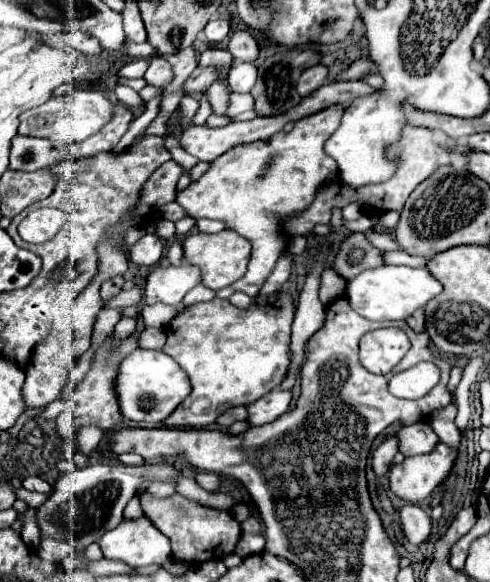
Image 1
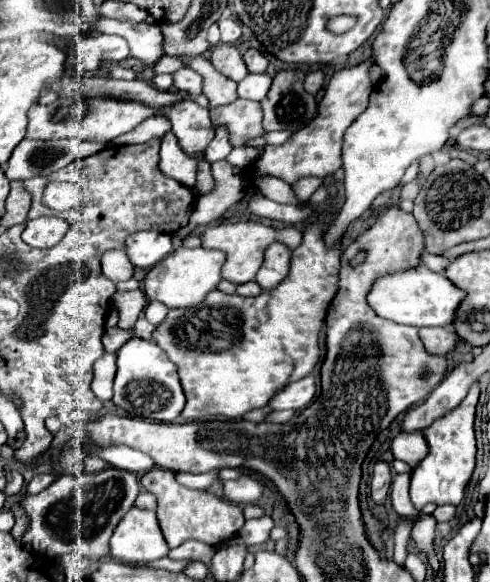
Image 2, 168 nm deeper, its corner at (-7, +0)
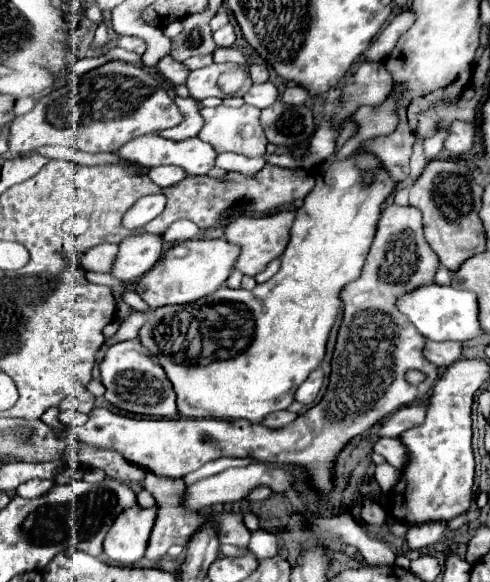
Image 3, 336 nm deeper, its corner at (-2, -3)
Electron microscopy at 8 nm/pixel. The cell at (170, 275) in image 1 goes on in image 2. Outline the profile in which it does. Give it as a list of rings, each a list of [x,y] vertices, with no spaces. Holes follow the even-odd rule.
[[[177,247],[163,261],[159,261],[143,279],[143,291],[147,299],[155,299],[165,303],[167,307],[193,307],[199,305],[209,291],[217,287],[221,281],[221,267],[225,263],[225,253],[219,249],[205,247]]]

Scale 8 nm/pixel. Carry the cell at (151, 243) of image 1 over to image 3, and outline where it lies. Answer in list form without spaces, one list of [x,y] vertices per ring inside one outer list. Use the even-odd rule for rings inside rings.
[[[134,234],[120,242],[120,252],[112,276],[122,282],[132,282],[146,274],[162,256],[162,238],[154,234]]]

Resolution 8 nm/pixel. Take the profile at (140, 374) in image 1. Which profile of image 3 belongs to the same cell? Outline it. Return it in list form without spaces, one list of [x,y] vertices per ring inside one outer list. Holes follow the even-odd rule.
[[[126,340],[126,342],[112,344],[100,364],[100,374],[106,386],[104,398],[118,410],[124,410],[136,416],[152,416],[152,418],[176,418],[178,416],[174,388],[168,376],[164,374],[164,368],[158,364],[156,356],[152,356],[140,344],[140,340]]]

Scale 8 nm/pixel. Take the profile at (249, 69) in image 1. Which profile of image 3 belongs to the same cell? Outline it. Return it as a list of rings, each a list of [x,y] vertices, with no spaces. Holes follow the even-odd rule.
[[[264,82],[264,84],[252,84],[242,98],[250,106],[268,108],[268,104],[274,104],[276,96],[278,96],[278,88],[272,82]]]

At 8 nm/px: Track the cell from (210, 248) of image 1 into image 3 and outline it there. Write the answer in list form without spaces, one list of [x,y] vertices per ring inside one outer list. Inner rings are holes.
[[[280,212],[274,216],[264,216],[264,218],[254,218],[254,216],[238,216],[232,222],[224,226],[224,238],[236,246],[240,246],[240,256],[236,260],[236,270],[246,274],[246,276],[256,276],[266,268],[266,264],[274,258],[280,258],[284,252],[288,238],[290,238],[290,228],[294,224],[294,212]]]

